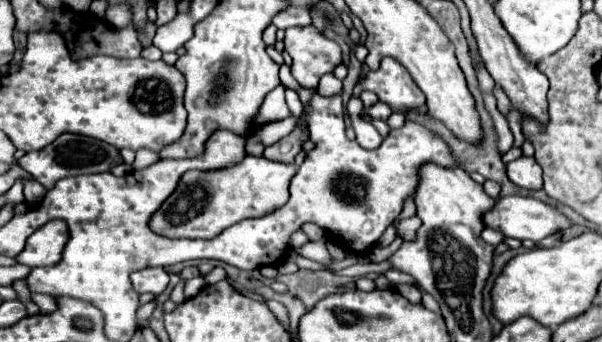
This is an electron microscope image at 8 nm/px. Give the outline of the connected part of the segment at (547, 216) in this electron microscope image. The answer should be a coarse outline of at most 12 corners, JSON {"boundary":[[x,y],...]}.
{"boundary":[[499,197],[483,213],[505,237],[541,241],[569,221],[533,197]]}

